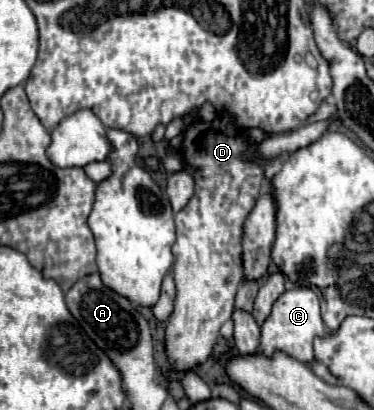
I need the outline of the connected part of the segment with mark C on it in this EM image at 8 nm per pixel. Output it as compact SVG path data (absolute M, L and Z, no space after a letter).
M299 286L285 290L281 298L273 304L271 314L265 318L261 326L261 352L265 356L271 356L273 352L285 352L303 364L313 362L313 338L325 334L325 324L321 320L321 310L319 310L319 298L311 288Z

